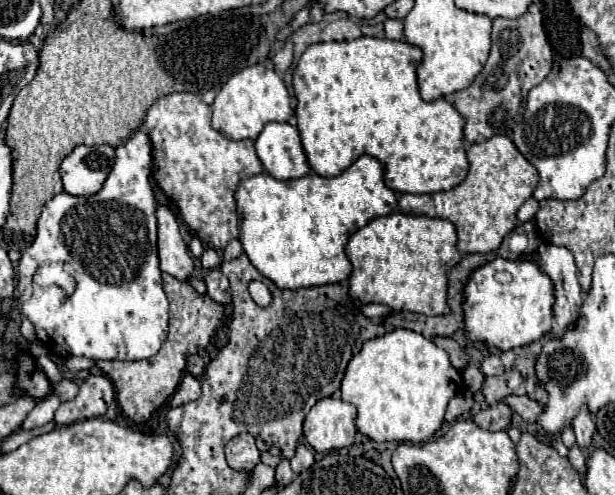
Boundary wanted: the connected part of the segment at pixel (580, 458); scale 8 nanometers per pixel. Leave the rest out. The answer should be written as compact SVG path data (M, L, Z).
M572 446L572 448L570 448L568 460L570 460L572 466L580 472L580 476L584 476L584 462L586 462L586 456L584 456L584 450L582 450L580 446Z

